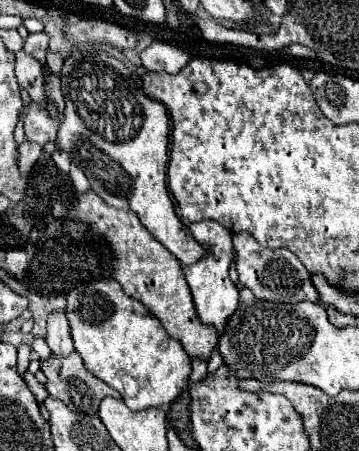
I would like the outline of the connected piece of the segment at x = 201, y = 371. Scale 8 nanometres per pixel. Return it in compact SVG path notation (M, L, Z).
M192 359L192 373L190 373L190 377L188 377L188 387L190 387L192 383L200 383L200 379L204 379L206 375L208 375L206 363L200 361L200 359Z

